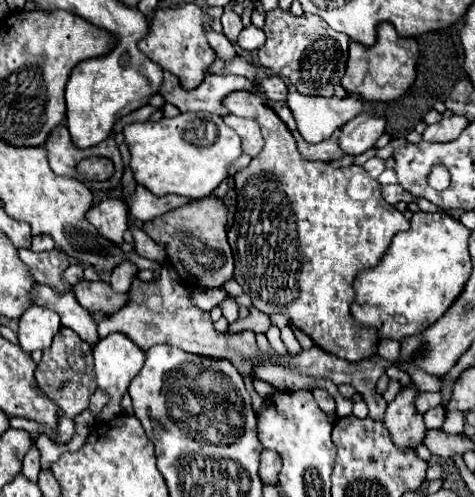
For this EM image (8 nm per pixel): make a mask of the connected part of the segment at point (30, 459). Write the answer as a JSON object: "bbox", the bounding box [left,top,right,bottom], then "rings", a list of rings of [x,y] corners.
{"bbox":[22,447,40,481],"rings":[[[32,447],[28,451],[28,455],[24,457],[22,461],[22,475],[28,479],[28,481],[38,481],[38,473],[40,473],[40,451],[36,447]]]}

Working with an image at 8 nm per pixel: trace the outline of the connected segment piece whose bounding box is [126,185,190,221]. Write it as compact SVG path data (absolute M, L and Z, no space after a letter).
M136 185L134 193L126 199L128 203L128 211L132 219L140 219L140 221L152 221L160 215L164 215L166 211L172 211L180 205L190 203L190 199L186 197L178 197L178 195L164 195L158 197L154 193L150 193L146 187Z

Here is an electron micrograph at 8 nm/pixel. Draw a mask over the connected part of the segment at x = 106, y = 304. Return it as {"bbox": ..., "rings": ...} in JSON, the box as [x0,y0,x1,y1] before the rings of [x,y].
{"bbox":[74,281,128,315],"rings":[[[82,281],[74,285],[74,295],[82,307],[92,313],[112,315],[128,303],[128,293],[112,293],[110,285],[104,281]]]}

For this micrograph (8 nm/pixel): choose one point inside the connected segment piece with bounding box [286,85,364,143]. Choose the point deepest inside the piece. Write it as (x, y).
(317, 118)

